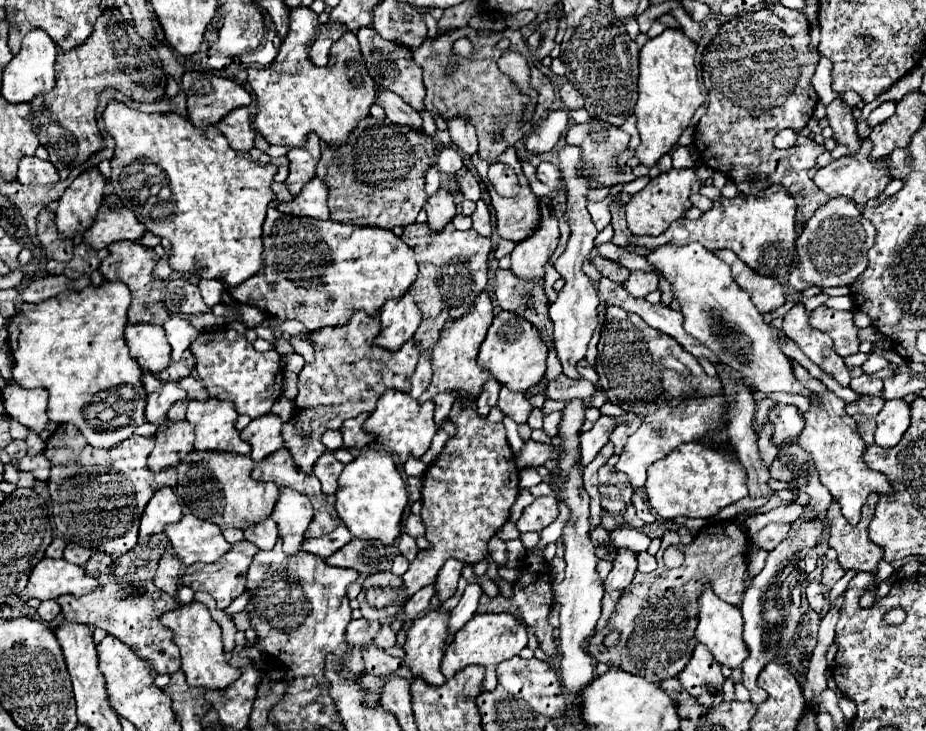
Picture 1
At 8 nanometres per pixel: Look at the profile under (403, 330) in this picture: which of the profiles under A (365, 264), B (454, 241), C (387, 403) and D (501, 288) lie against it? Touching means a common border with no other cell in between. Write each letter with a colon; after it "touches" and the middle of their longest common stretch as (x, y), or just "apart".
A: touches (391, 299)
B: touches (419, 312)
C: apart
D: apart

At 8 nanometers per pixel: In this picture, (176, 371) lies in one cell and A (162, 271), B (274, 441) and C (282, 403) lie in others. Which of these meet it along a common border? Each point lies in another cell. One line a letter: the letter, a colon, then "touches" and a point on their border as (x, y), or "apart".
A: apart
B: apart
C: apart

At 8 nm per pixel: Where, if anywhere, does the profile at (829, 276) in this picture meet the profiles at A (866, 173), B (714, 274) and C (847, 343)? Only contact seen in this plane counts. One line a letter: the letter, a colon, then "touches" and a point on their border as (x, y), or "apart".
A: touches (848, 197)
B: apart
C: apart

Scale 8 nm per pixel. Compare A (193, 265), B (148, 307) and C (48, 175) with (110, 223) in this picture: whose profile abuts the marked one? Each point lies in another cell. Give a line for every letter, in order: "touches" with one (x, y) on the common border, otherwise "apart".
A: touches (129, 209)
B: touches (123, 240)
C: apart

